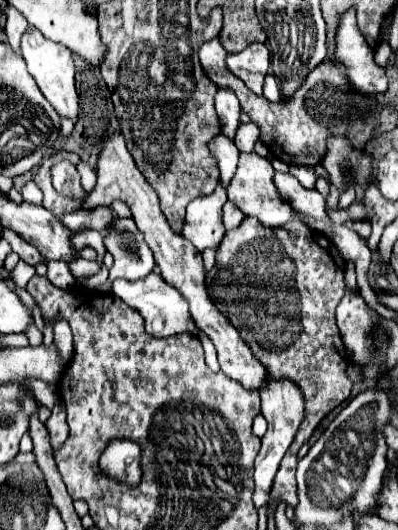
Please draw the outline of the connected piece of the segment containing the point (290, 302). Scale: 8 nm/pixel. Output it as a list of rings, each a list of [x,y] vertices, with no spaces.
[[[245,217],[237,229],[225,233],[217,249],[217,263],[207,273],[207,289],[211,291],[213,301],[219,305],[219,311],[223,311],[225,317],[239,329],[241,337],[247,341],[247,345],[251,345],[255,357],[259,357],[259,361],[269,369],[273,377],[293,379],[305,395],[305,419],[281,461],[271,489],[271,497],[279,497],[281,503],[287,503],[291,507],[295,507],[297,501],[295,471],[299,447],[309,441],[313,429],[321,423],[321,419],[339,403],[343,403],[353,389],[353,381],[347,375],[353,359],[349,357],[341,333],[335,325],[335,307],[339,303],[339,295],[347,293],[343,263],[345,261],[341,253],[333,243],[329,243],[323,233],[299,221],[291,221],[279,229],[267,229],[259,225],[255,217]]]

